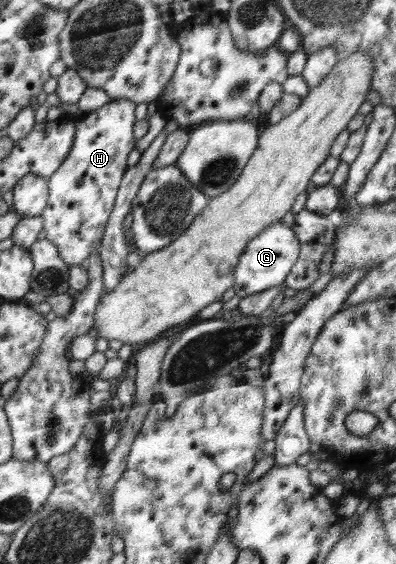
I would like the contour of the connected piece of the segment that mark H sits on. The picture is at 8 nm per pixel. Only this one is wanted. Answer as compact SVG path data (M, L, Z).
M126 99L109 100L104 106L75 118L75 137L72 148L60 168L47 179L49 191L47 205L39 215L43 218L46 239L57 245L59 255L70 266L82 265L88 256L100 252L101 238L111 215L121 179L129 168L127 156L135 148L133 128L136 124L136 103Z

